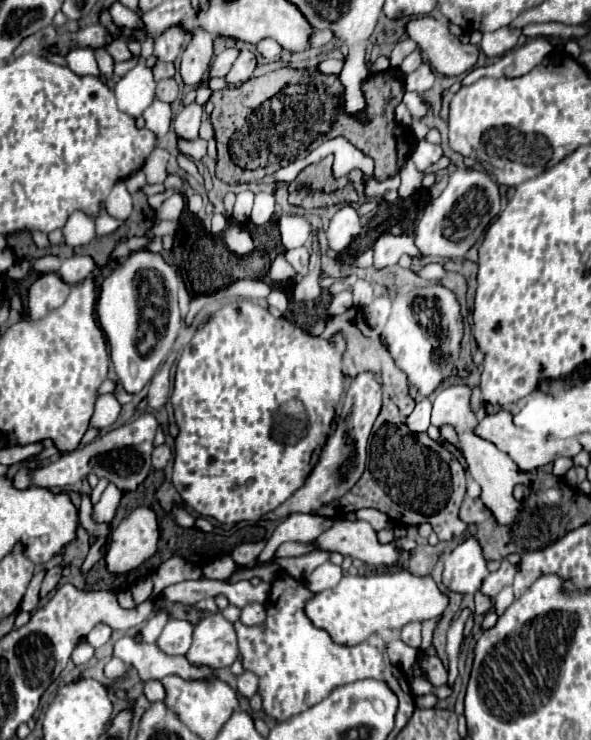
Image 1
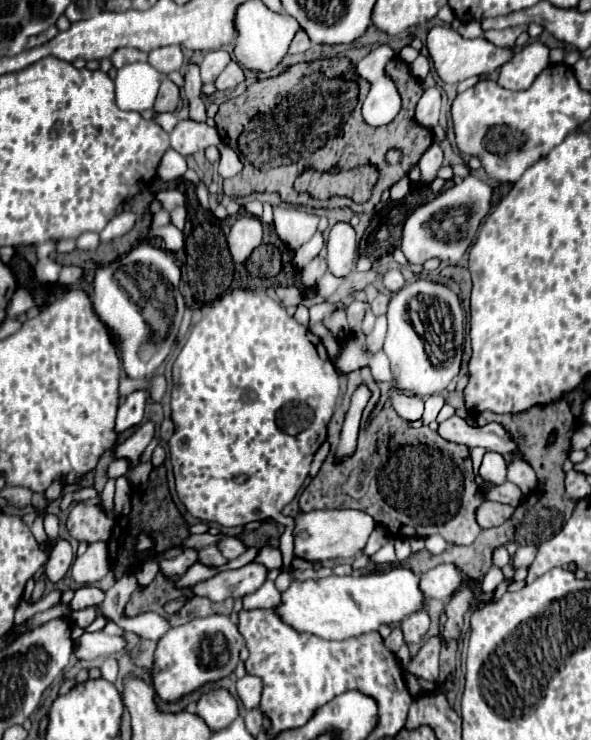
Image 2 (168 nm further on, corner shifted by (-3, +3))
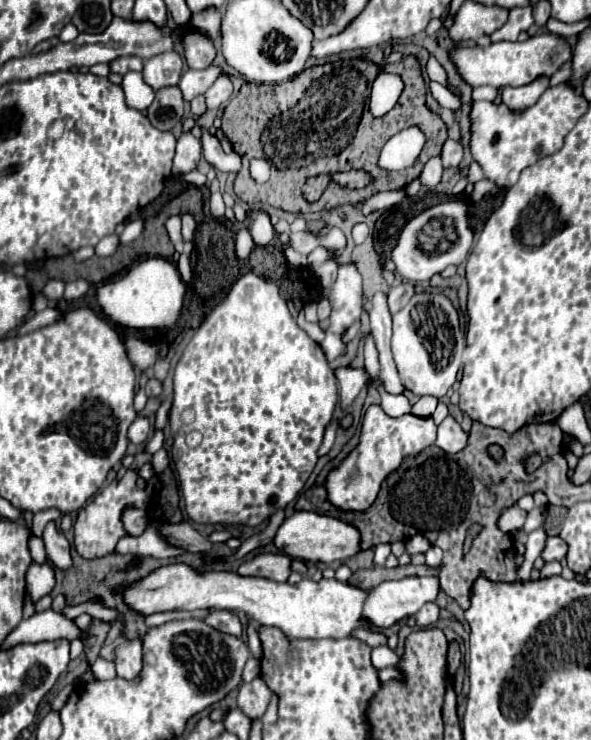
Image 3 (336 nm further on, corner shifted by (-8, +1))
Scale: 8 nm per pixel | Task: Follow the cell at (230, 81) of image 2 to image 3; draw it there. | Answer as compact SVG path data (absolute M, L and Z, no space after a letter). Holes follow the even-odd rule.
M221 75L205 93L207 97L207 107L209 109L217 109L221 103L229 101L229 97L233 95L233 83L229 79L229 75Z

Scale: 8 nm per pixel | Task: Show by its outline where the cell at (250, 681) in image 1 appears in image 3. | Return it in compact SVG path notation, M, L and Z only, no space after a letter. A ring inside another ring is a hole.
M261 677L253 679L251 683L241 683L239 685L239 709L249 717L249 719L259 719L267 711L267 705L273 697L273 691L261 681Z

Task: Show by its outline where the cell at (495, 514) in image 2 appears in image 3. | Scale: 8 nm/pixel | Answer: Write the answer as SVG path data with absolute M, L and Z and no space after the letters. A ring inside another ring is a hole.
M513 505L513 507L507 507L507 509L499 515L497 525L499 525L499 529L501 529L503 533L511 533L511 531L521 529L521 525L525 523L525 517L527 517L527 513L525 513L523 509L519 509L517 505Z

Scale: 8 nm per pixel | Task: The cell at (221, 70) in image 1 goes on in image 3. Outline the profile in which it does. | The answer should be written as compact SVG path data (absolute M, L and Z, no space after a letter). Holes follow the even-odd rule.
M211 63L207 69L201 69L201 71L189 69L187 73L183 73L181 81L179 81L179 87L183 91L183 99L191 101L193 97L205 93L221 73L223 73L223 69L217 67L215 63Z

